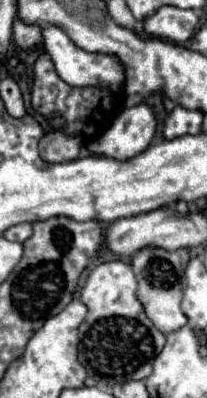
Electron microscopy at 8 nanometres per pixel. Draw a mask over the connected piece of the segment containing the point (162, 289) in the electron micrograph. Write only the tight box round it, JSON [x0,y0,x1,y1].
[132,248,190,334]

